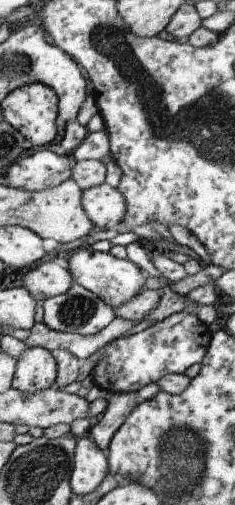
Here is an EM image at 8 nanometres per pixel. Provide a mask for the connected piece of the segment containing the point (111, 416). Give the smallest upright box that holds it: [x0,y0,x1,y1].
[89,391,139,460]

